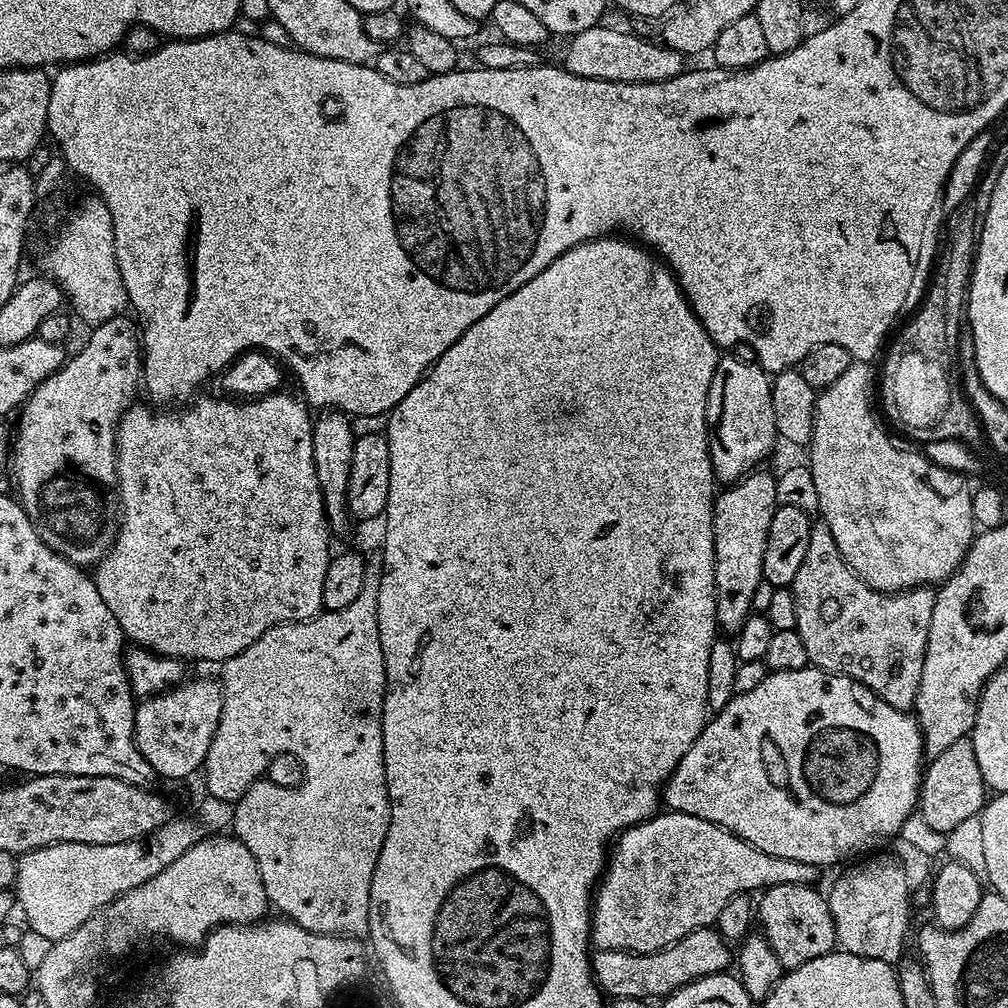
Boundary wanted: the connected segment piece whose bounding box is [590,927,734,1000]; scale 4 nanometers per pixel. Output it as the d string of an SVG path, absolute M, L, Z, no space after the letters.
M715 927L699 928L690 934L686 934L686 938L682 938L678 942L674 942L668 948L663 948L660 952L652 952L648 956L646 954L638 954L637 952L615 952L614 950L596 950L591 953L592 975L596 977L596 983L599 984L601 993L607 994L609 997L628 997L630 999L644 1000L648 996L660 996L659 998L667 998L672 993L677 992L682 986L686 986L690 982L694 982L703 976L719 976L725 971L724 968L733 963L734 952L730 949L729 941L725 940Z

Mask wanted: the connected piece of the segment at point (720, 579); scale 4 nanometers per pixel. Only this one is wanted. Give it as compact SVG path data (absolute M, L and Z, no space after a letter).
M757 470L727 485L712 505L714 530L714 582L716 583L716 622L729 634L740 631L742 622L753 615L754 592L764 579L762 558L766 554L766 534L770 534L770 518L777 510L776 476Z

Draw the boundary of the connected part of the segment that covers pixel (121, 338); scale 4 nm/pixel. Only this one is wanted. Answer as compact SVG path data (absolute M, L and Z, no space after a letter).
M121 314L95 325L89 331L92 333L89 334L88 341L81 346L80 352L74 353L73 356L71 353L58 371L50 374L50 378L46 378L46 382L39 384L30 393L19 409L20 421L17 422L16 432L14 428L14 435L10 440L10 472L14 477L14 492L16 488L15 495L26 510L30 522L38 530L42 542L46 542L46 546L50 546L50 550L54 550L59 556L64 556L72 564L79 564L85 570L99 564L100 559L112 549L112 544L116 540L116 529L120 522L120 494L118 491L120 479L116 469L116 427L120 425L120 419L124 417L125 412L133 407L135 400L132 399L136 396L136 388L138 392L142 384L142 344L138 339L137 325L131 319L128 321L126 317L127 315Z

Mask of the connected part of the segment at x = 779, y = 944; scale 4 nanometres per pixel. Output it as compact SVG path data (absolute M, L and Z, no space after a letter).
M783 884L773 888L763 889L758 900L758 928L770 942L774 954L778 954L778 962L786 970L791 970L810 962L814 958L822 958L826 953L837 947L834 918L828 905L825 893L815 892L815 887L807 884Z

